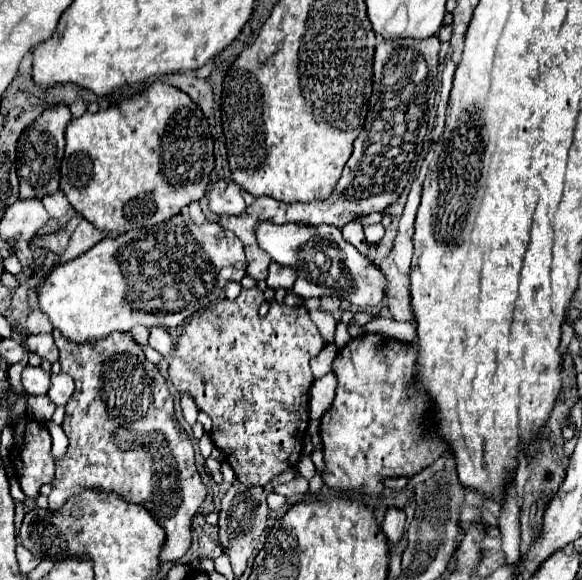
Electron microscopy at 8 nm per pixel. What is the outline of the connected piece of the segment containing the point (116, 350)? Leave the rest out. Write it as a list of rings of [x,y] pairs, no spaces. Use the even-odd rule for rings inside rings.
[[[52,331],[54,343],[60,351],[62,371],[72,375],[76,391],[66,403],[66,417],[62,429],[68,437],[68,449],[64,457],[54,459],[56,475],[52,479],[52,491],[48,495],[48,507],[60,509],[70,497],[84,489],[98,489],[102,493],[118,493],[124,501],[134,501],[142,505],[166,531],[166,545],[160,555],[162,563],[178,561],[192,543],[190,527],[192,517],[206,497],[206,487],[194,465],[194,447],[180,427],[174,415],[172,397],[166,379],[158,373],[154,363],[150,363],[142,349],[132,341],[128,333],[112,333],[96,343],[72,343],[64,339],[60,331]]]

